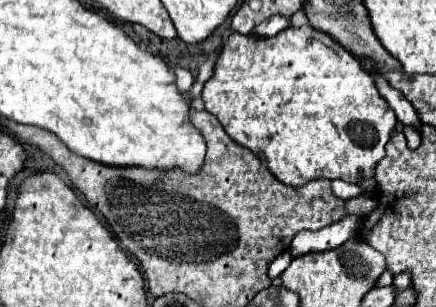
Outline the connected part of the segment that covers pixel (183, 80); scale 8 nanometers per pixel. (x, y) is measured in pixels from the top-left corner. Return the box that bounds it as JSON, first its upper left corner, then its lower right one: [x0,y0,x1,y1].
[175,68,193,92]

